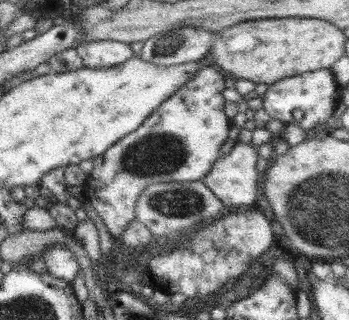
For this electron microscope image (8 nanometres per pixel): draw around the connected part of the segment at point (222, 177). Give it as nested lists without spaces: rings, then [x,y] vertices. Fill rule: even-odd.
[[[258,139],[248,144],[238,141],[228,155],[220,154],[219,159],[212,165],[210,172],[203,178],[206,188],[210,189],[217,199],[220,199],[226,210],[247,210],[256,203],[258,183],[261,181],[261,176],[256,169],[259,155],[257,144]]]

